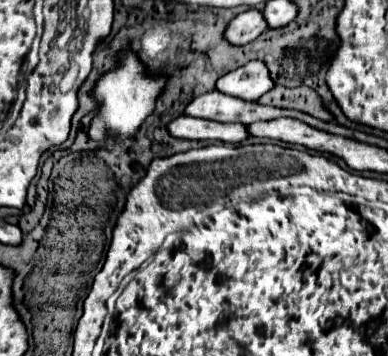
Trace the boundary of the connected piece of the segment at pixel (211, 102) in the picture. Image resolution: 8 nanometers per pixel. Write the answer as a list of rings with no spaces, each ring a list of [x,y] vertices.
[[[210,91],[206,95],[200,95],[198,99],[194,99],[186,111],[186,115],[190,117],[200,117],[200,119],[212,119],[212,121],[220,121],[220,123],[234,123],[240,121],[244,125],[256,123],[256,121],[270,121],[276,117],[294,117],[300,119],[312,127],[316,127],[320,123],[320,119],[302,113],[302,111],[294,111],[294,109],[280,109],[280,107],[272,107],[272,105],[262,105],[256,101],[244,101],[240,97],[232,97],[232,95],[224,95],[220,91]]]

